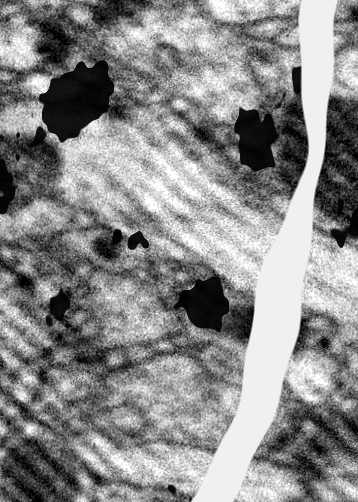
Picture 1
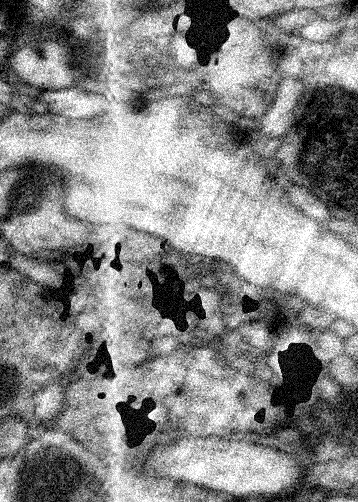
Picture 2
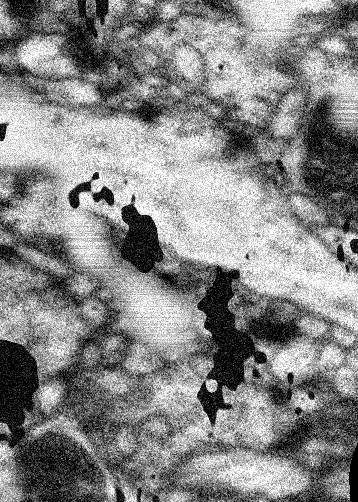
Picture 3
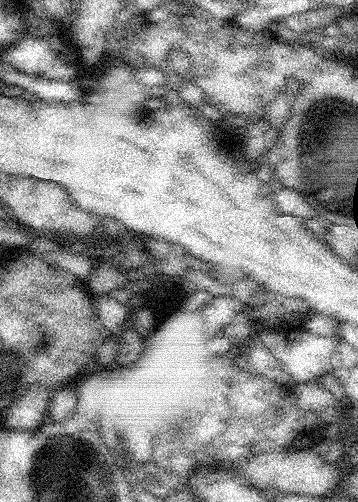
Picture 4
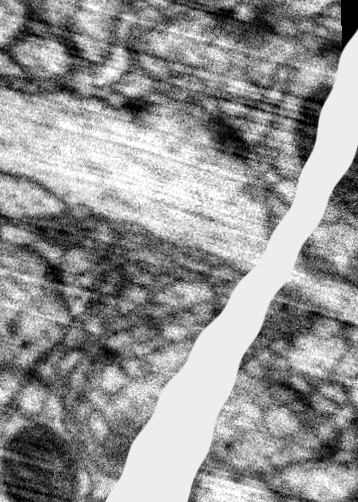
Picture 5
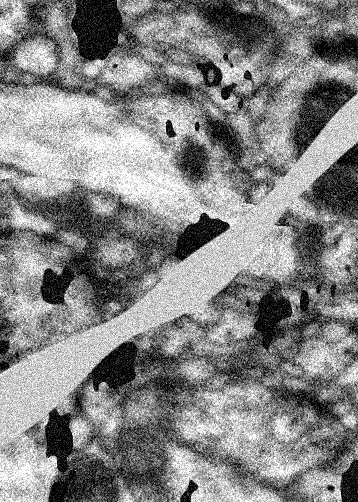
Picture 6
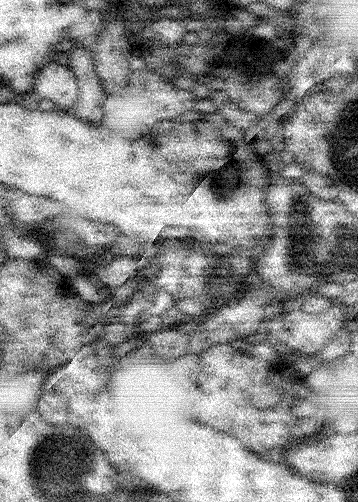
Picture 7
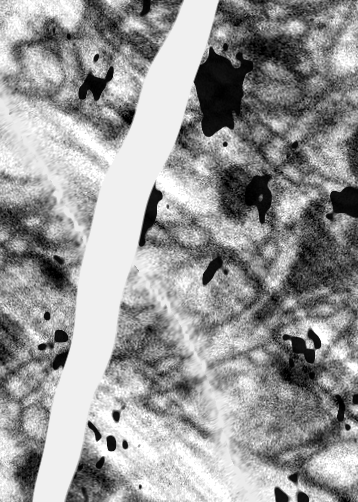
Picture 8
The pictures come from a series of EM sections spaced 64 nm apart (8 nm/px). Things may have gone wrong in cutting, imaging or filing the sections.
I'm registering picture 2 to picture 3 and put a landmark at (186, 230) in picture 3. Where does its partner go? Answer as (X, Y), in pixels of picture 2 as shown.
(186, 220)

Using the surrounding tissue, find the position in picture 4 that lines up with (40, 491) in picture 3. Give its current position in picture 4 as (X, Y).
(53, 492)

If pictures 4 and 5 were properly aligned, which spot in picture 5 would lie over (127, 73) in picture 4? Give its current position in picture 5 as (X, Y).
(125, 67)

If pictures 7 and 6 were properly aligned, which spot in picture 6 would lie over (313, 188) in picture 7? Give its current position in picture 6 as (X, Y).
(298, 206)

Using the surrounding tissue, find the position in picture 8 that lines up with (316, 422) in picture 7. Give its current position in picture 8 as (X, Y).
(319, 429)

